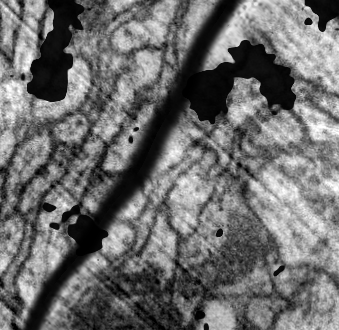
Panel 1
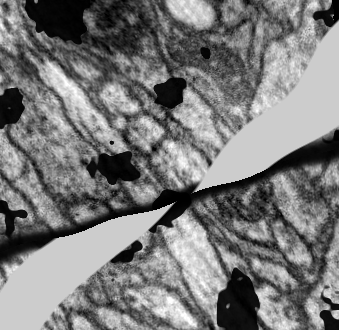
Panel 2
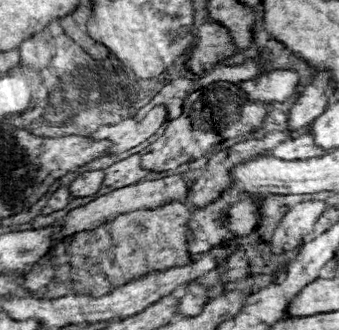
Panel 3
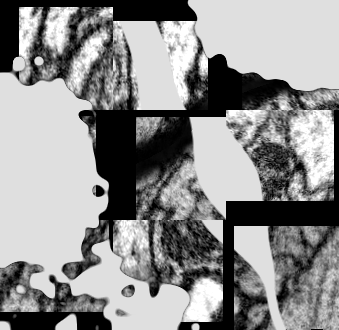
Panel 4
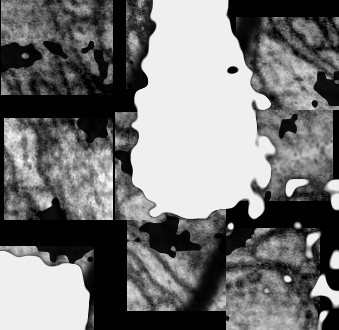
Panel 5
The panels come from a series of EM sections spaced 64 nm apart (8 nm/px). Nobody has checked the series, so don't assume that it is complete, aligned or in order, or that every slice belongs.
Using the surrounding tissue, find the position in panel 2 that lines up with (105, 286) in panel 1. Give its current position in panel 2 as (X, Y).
(88, 47)

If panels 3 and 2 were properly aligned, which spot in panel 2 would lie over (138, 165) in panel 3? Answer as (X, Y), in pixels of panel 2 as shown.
(153, 139)

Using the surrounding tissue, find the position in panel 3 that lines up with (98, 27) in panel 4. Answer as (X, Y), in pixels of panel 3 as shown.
(329, 253)

